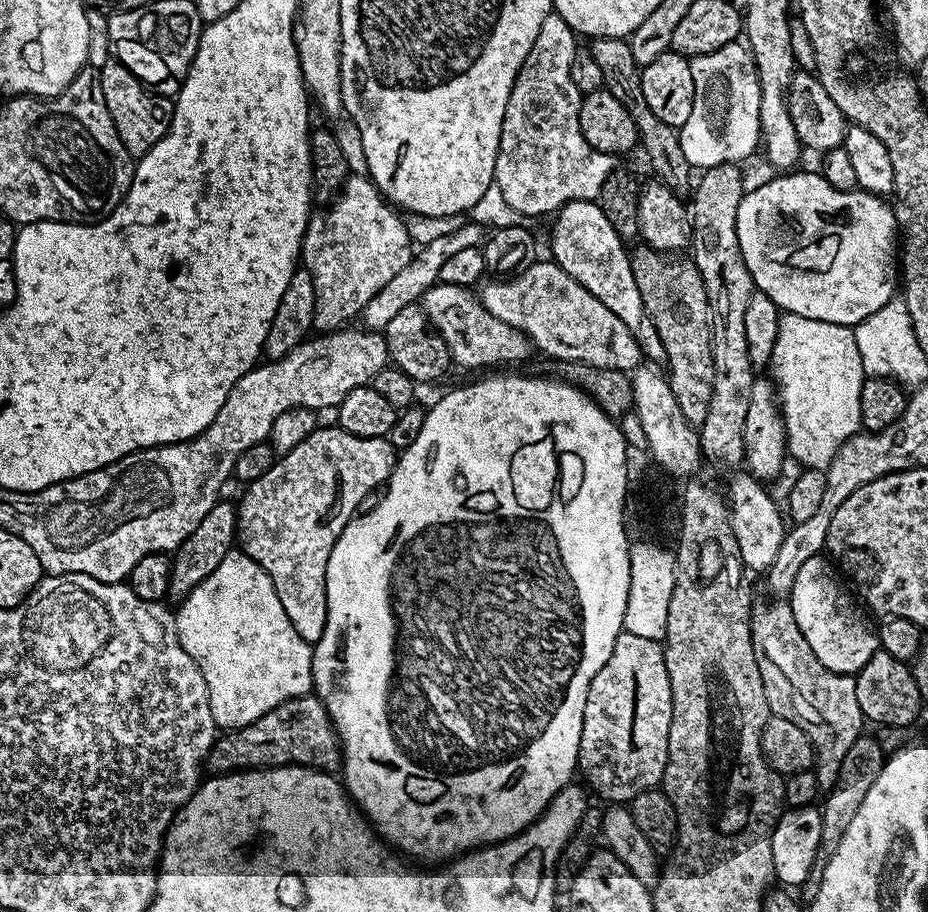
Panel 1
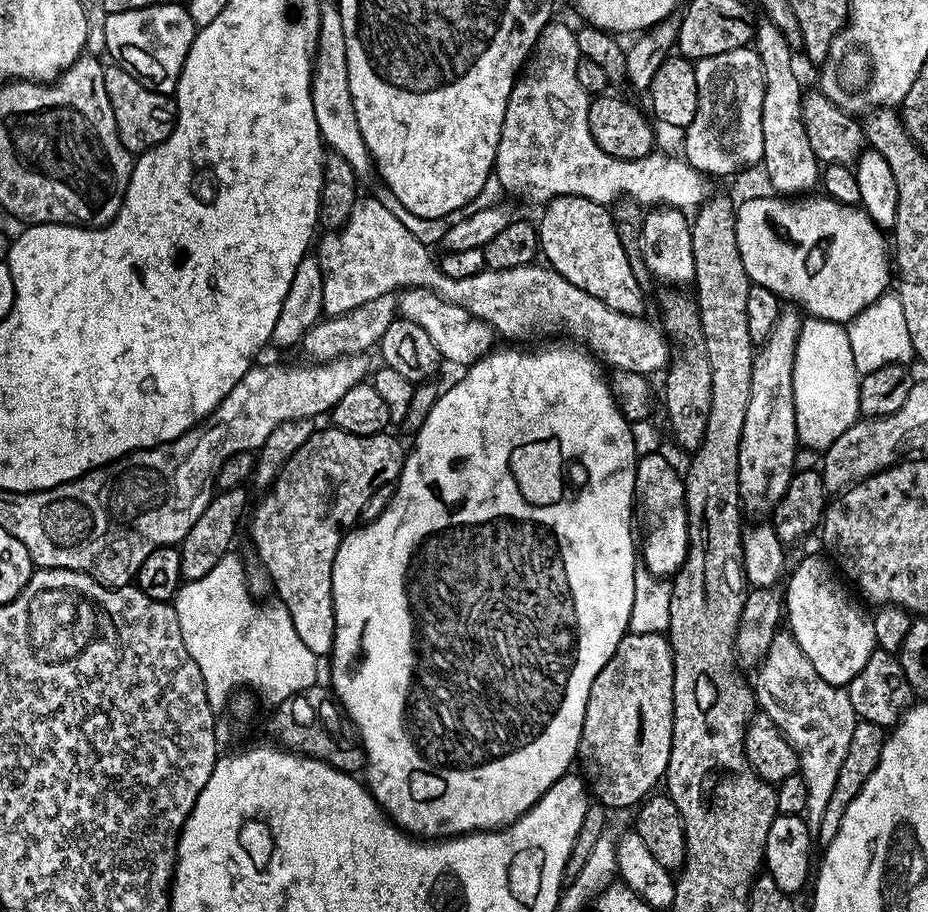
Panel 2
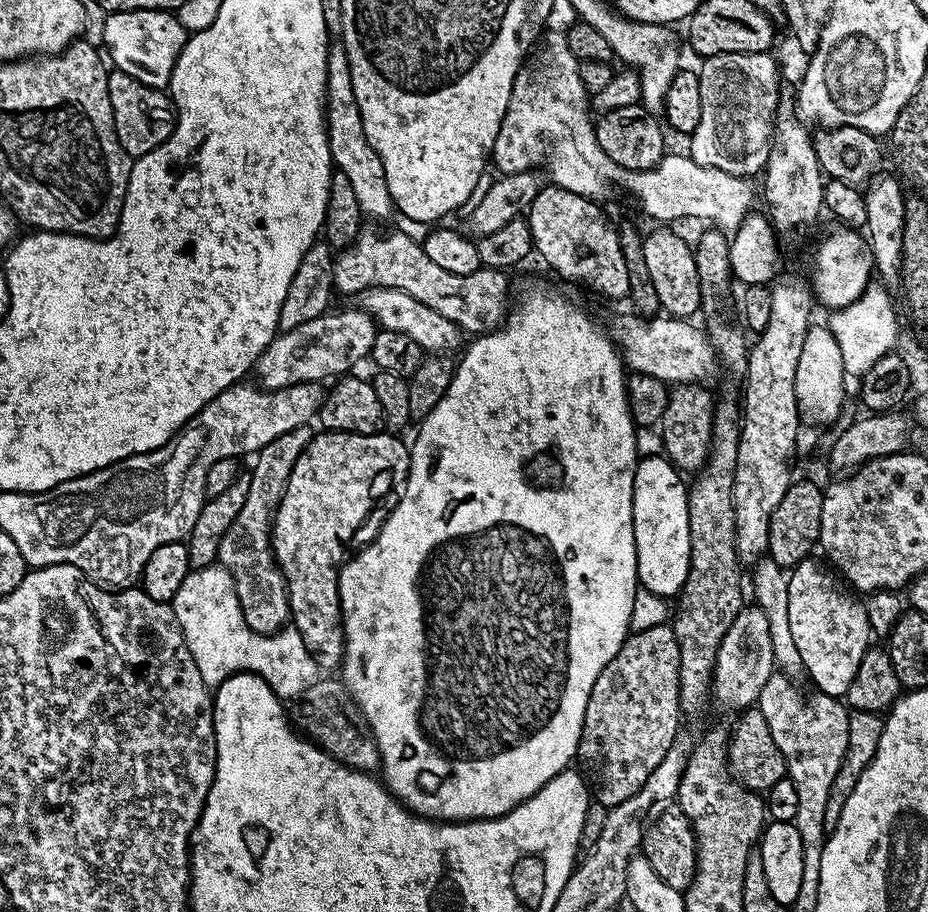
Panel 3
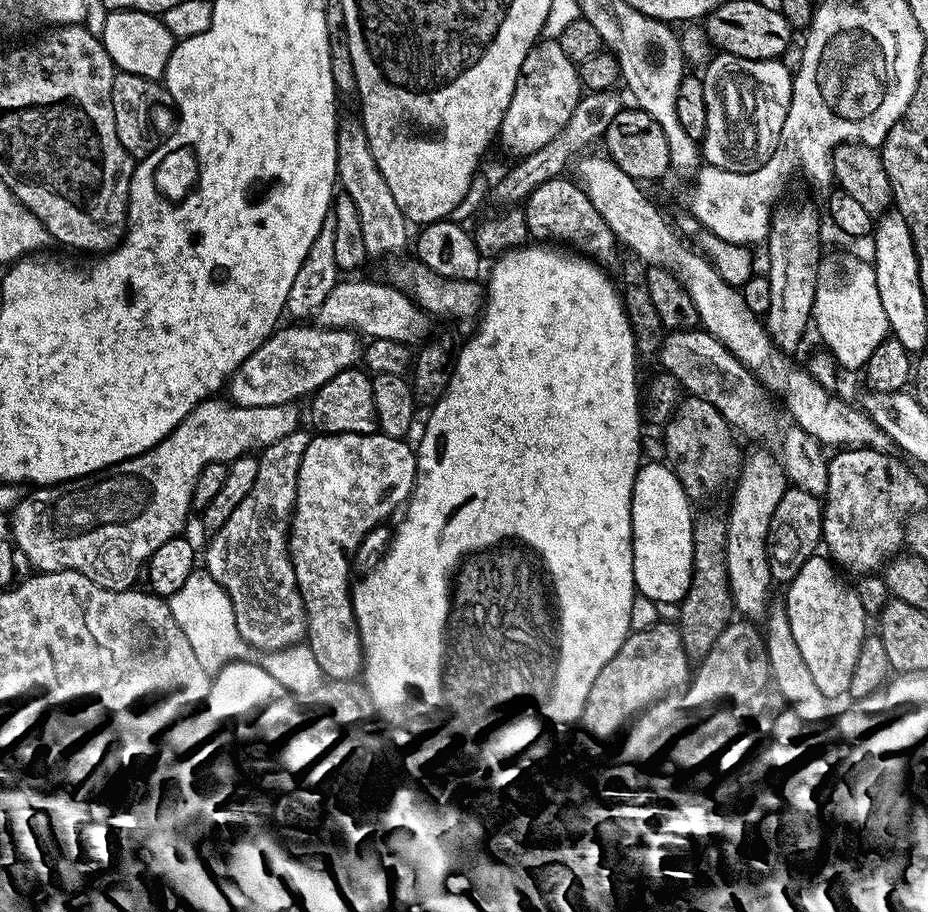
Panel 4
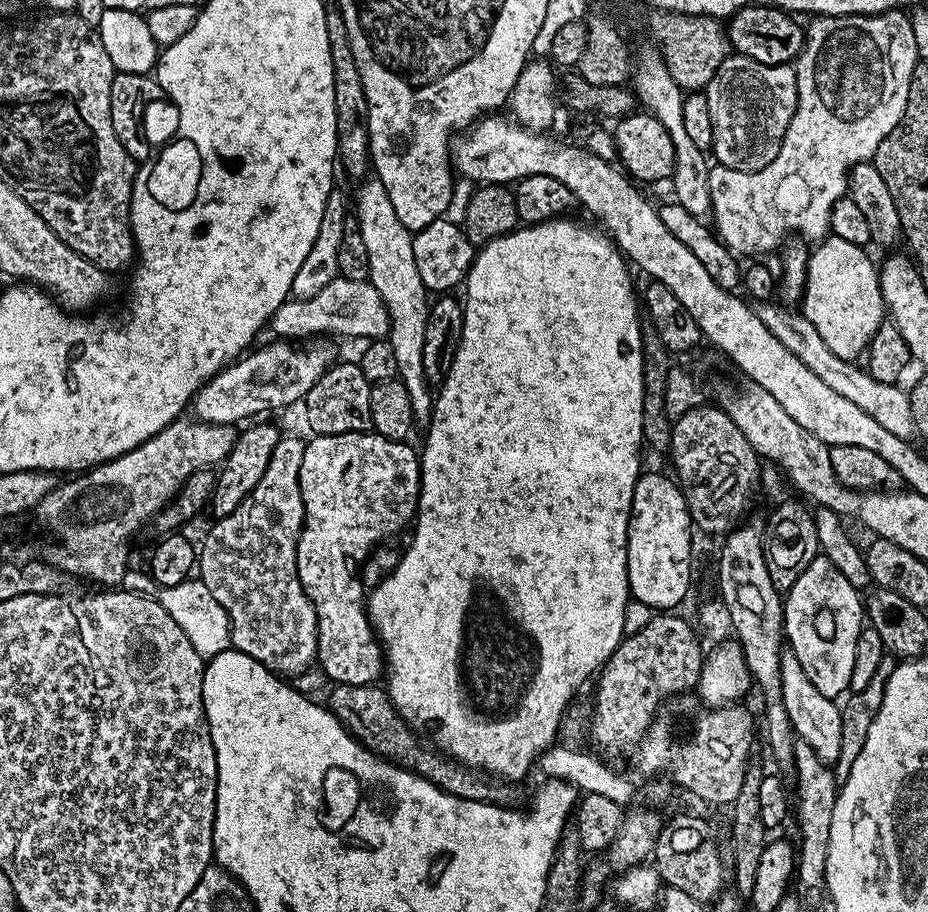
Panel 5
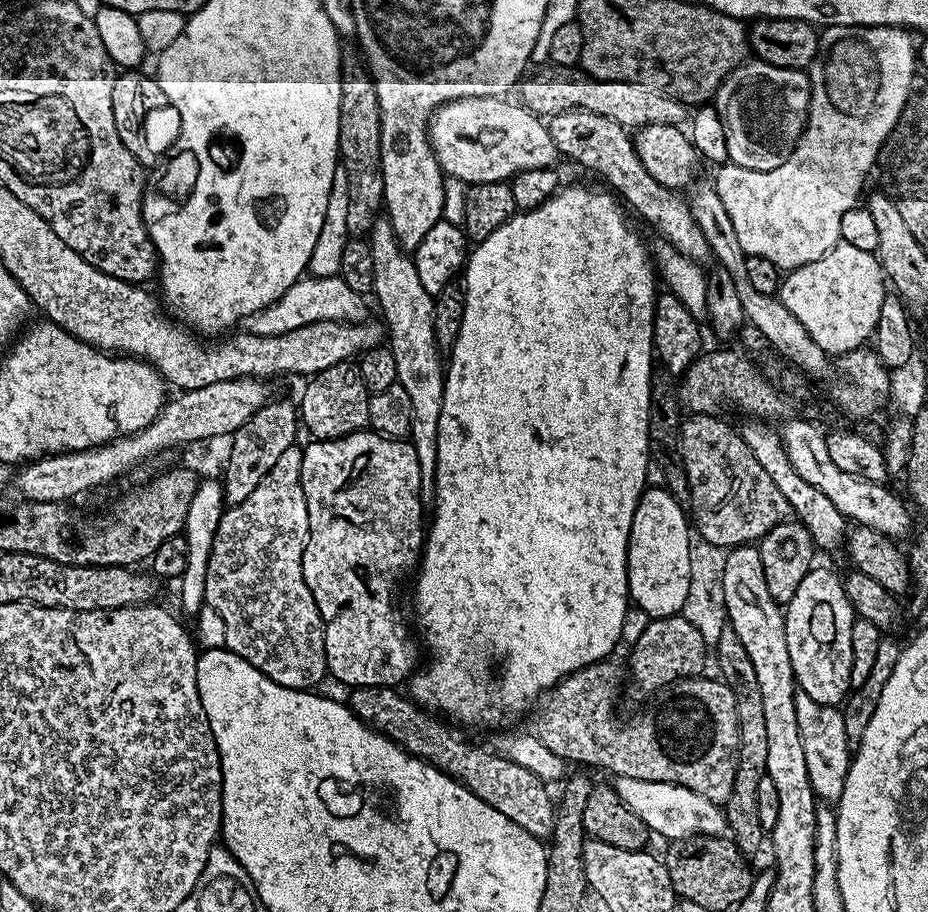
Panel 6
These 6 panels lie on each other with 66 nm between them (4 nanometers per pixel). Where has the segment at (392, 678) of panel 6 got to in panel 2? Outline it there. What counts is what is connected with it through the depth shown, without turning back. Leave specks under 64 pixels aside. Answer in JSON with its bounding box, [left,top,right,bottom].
[251,426,406,658]

